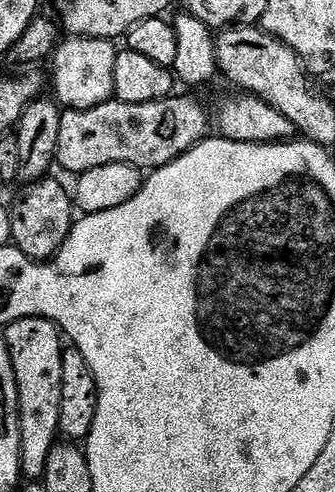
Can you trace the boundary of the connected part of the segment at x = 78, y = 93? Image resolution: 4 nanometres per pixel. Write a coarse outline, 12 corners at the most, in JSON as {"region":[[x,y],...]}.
{"region":[[68,36],[51,55],[64,110],[114,98],[118,46]]}

